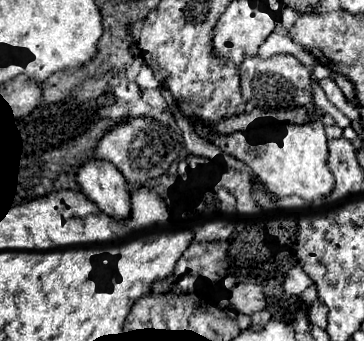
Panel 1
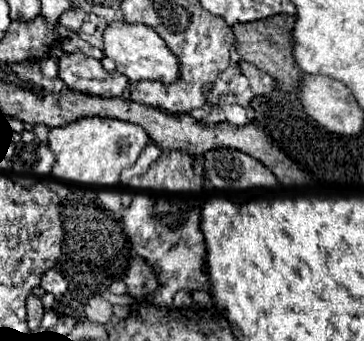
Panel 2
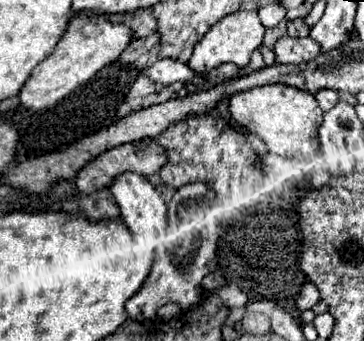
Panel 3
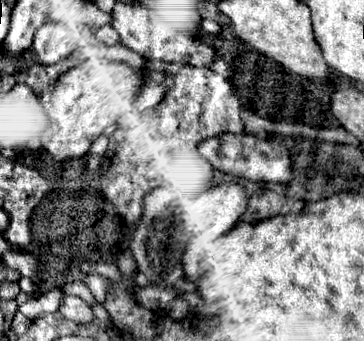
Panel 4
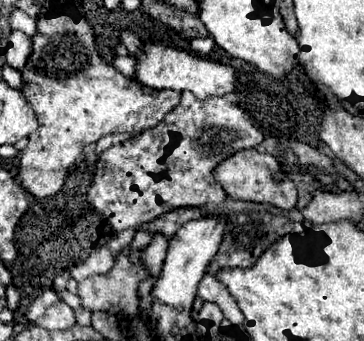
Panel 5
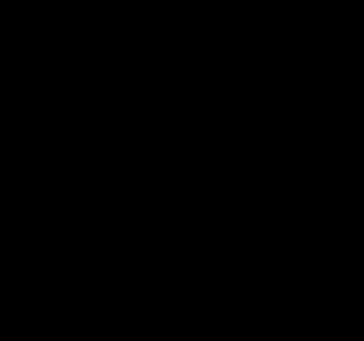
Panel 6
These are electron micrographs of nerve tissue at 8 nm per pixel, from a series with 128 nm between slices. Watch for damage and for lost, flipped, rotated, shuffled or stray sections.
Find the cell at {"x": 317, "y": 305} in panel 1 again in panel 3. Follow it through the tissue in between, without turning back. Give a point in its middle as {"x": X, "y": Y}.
{"x": 323, "y": 324}

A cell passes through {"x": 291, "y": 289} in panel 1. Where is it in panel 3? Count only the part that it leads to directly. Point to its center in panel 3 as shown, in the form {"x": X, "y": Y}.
{"x": 308, "y": 298}

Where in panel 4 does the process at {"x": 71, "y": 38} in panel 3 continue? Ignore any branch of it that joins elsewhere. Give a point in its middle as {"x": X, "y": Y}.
{"x": 279, "y": 28}

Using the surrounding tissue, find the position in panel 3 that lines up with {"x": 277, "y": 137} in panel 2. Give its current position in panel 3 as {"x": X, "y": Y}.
{"x": 90, "y": 121}

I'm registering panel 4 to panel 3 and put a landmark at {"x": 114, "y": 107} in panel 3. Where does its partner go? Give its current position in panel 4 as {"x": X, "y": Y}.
{"x": 245, "y": 90}

